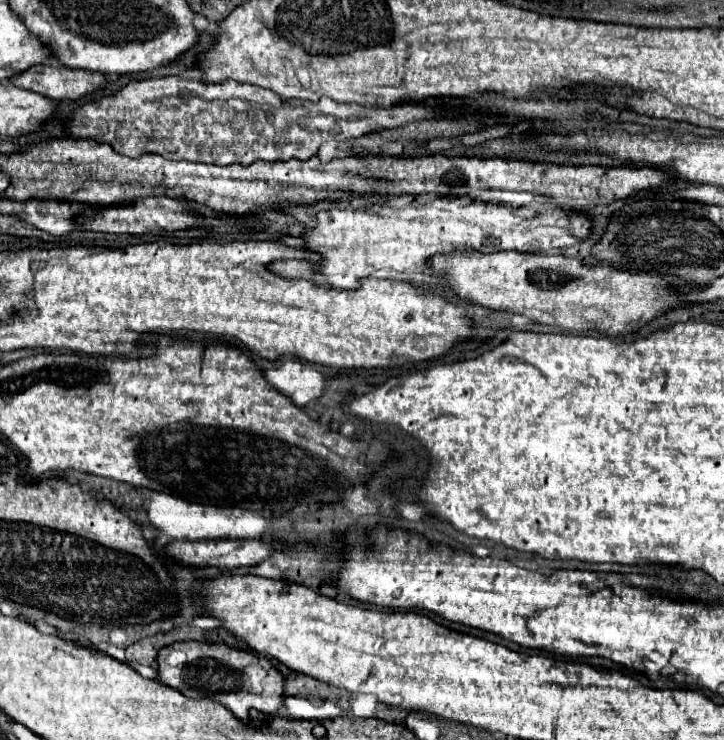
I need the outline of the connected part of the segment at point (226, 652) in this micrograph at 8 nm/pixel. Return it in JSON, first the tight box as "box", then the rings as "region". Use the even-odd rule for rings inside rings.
{"box":[159,641,285,723],"region":[[[183,641],[159,651],[159,681],[181,691],[191,699],[211,699],[225,705],[243,723],[251,721],[249,711],[257,709],[267,717],[275,715],[283,707],[285,679],[281,671],[263,655],[229,647],[225,643],[205,643],[205,641]],[[173,651],[183,651],[183,663],[171,665],[169,655]]]}

